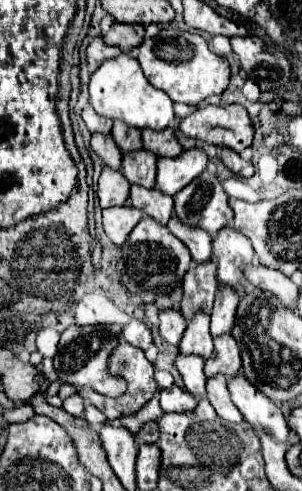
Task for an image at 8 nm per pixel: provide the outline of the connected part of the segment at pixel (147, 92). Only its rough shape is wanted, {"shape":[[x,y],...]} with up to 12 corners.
{"shape":[[129,54],[91,74],[99,116],[165,130],[171,98],[145,80]]}

